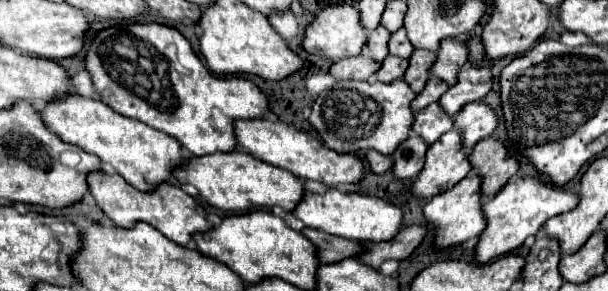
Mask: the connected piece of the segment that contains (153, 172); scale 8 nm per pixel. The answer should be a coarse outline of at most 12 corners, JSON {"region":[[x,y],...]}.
{"region":[[80,94],[46,102],[50,132],[138,190],[182,162],[172,136]]}

